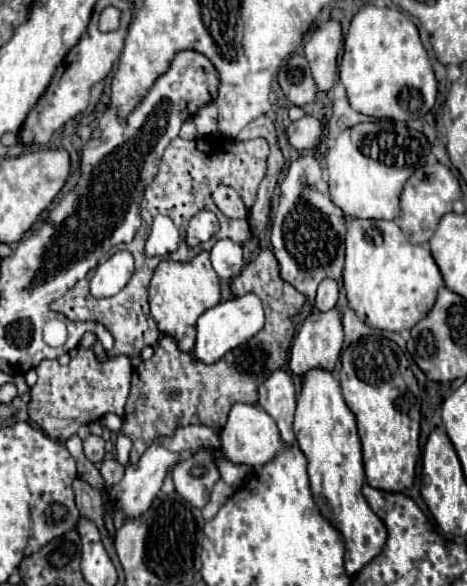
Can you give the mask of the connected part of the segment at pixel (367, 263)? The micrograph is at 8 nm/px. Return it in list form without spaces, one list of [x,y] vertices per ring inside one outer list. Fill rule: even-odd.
[[[354,219],[348,225],[344,289],[350,297],[348,303],[356,311],[358,319],[384,331],[412,329],[432,309],[440,287],[442,275],[430,255],[430,249],[408,243],[394,221]],[[386,243],[392,243],[394,253],[386,251]]]

